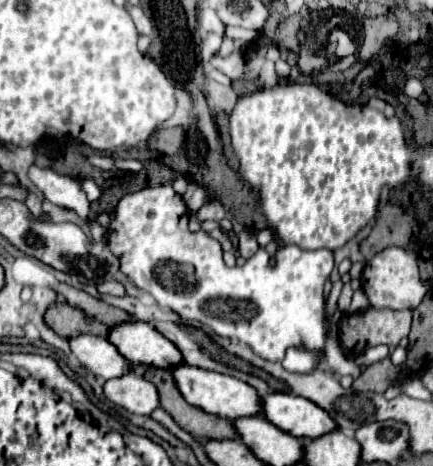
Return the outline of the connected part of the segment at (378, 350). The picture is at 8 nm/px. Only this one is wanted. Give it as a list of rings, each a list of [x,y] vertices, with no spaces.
[[[381,344],[381,346],[373,346],[373,348],[367,348],[361,356],[355,358],[355,364],[365,364],[365,366],[369,366],[369,364],[373,364],[373,362],[379,362],[379,360],[387,358],[389,352],[391,352],[391,350],[389,350],[389,346],[385,346],[385,344]]]

